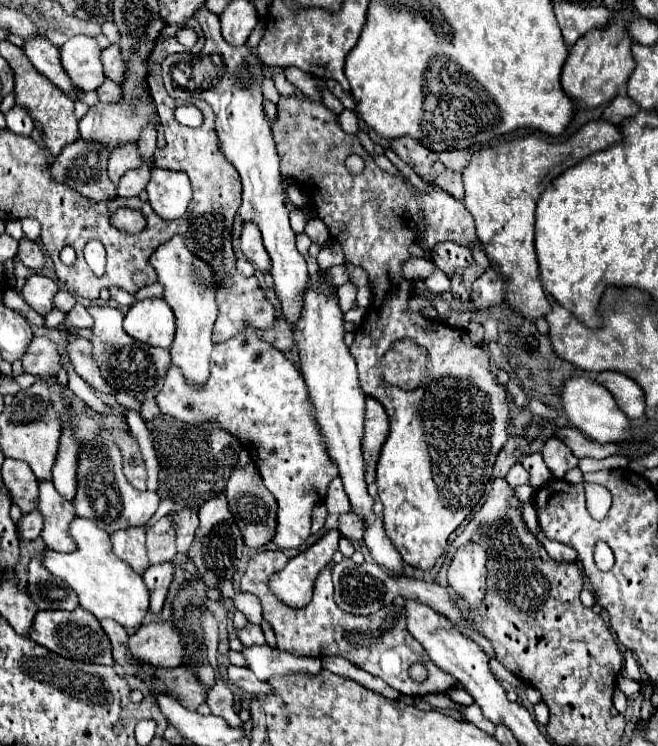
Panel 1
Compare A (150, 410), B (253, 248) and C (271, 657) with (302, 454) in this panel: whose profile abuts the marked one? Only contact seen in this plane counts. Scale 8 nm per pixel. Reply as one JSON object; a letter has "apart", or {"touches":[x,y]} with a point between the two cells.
{"A":{"touches":[157,405]},"B":"apart","C":"apart"}

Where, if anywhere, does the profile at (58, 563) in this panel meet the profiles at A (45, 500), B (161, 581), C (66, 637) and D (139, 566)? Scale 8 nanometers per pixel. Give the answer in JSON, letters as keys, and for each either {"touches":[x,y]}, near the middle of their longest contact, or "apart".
{"A":{"touches":[70,537]},"B":{"touches":[148,591]},"C":{"touches":[90,613]},"D":{"touches":[122,559]}}

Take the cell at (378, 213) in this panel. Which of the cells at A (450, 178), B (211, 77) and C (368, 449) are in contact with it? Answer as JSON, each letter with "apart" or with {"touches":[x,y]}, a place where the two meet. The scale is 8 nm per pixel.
{"A":{"touches":[446,190]},"B":{"touches":[276,151]},"C":{"touches":[387,433]}}

